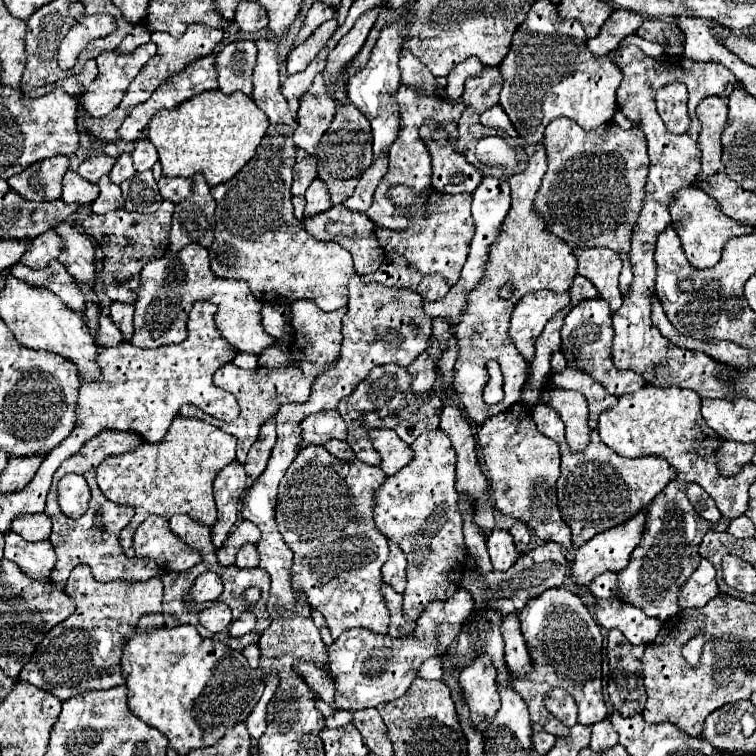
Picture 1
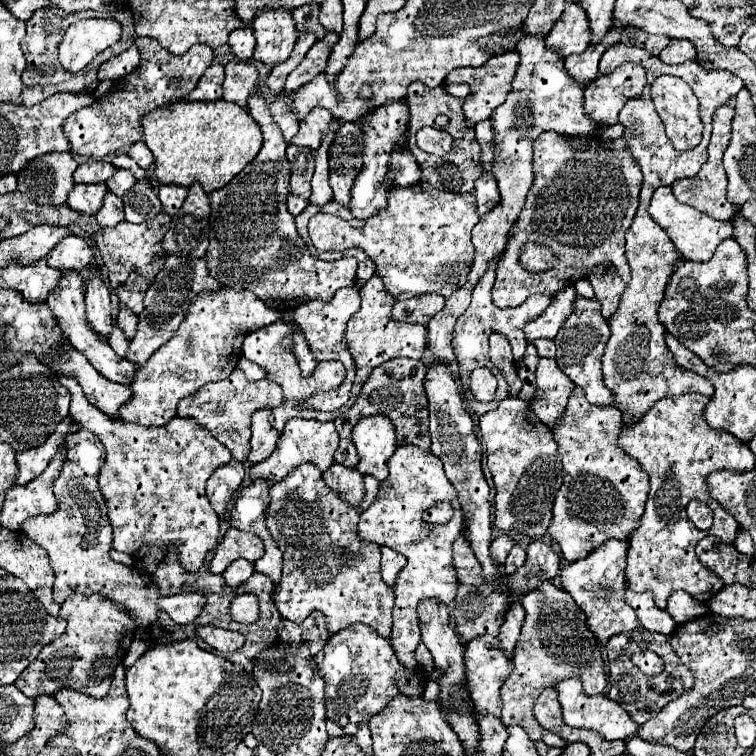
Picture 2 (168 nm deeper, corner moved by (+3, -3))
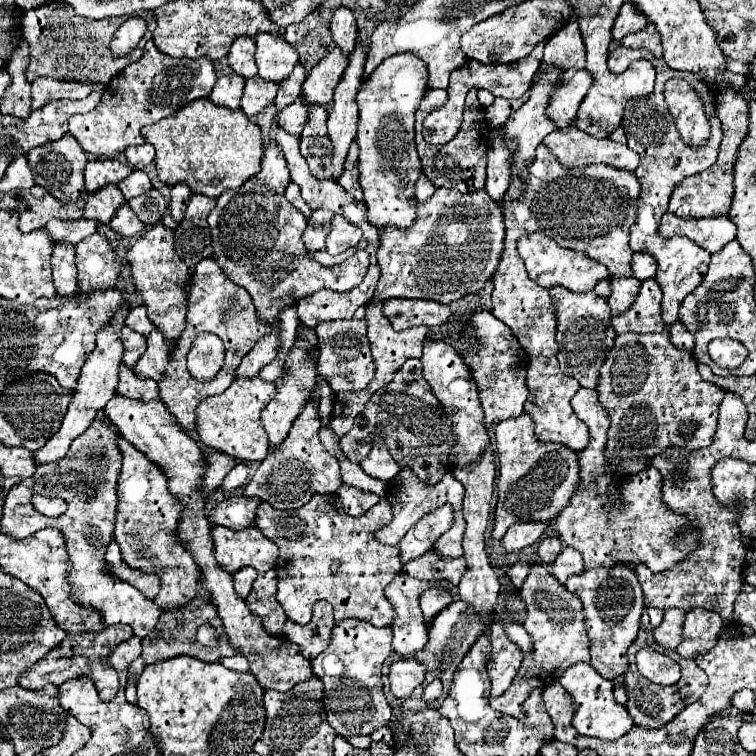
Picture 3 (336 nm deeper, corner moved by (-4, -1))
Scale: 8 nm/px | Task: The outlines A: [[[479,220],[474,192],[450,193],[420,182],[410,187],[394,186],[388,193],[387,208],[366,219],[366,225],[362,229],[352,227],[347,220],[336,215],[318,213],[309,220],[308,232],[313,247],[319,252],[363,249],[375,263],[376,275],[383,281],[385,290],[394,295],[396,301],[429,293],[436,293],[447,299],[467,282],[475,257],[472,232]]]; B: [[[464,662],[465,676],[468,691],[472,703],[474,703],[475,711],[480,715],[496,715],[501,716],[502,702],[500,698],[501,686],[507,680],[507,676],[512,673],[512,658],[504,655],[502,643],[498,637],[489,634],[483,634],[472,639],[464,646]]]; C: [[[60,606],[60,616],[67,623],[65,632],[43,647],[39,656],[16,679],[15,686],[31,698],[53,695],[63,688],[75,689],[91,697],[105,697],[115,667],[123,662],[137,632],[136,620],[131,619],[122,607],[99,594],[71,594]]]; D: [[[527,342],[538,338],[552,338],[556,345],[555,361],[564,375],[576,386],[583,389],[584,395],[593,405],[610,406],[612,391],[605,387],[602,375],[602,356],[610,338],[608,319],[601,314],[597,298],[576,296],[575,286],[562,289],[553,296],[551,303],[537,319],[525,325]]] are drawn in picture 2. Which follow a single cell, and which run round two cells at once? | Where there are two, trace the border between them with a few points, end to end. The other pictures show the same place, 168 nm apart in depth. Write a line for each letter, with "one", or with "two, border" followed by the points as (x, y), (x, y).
A: one
B: one
C: one
D: two, border (576, 296), (568, 317), (560, 325), (556, 335), (552, 338)

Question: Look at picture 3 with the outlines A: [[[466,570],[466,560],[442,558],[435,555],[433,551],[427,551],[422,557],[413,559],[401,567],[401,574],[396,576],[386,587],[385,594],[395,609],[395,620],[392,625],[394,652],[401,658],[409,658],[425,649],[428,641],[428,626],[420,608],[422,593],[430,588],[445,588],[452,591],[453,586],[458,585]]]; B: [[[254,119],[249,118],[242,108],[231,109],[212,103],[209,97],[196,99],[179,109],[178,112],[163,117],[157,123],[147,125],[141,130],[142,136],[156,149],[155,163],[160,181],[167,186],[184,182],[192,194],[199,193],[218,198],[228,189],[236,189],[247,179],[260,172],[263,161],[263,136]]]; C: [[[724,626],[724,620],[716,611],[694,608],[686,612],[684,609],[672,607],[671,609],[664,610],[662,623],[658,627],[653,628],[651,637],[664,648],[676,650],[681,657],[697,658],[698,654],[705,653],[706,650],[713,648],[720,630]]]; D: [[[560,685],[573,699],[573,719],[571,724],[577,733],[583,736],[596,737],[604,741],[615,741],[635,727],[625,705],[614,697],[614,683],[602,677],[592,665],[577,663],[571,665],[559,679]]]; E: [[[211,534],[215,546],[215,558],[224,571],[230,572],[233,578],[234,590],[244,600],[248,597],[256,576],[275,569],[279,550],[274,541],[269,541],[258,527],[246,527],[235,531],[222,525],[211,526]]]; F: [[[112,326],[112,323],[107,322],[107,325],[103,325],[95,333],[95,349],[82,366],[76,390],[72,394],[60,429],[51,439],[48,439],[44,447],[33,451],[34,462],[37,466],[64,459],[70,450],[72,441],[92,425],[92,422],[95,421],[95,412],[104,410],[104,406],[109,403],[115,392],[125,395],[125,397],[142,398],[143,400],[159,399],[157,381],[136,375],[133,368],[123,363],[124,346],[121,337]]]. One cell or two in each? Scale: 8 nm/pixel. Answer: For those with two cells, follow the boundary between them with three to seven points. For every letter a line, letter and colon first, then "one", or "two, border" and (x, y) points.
A: two, border (401, 574), (405, 573), (409, 576), (423, 579), (441, 577), (453, 585)
B: one
C: two, border (686, 612), (680, 640), (676, 649)
D: one
E: two, border (232, 574), (238, 568), (245, 565), (250, 566), (258, 574)
F: two, border (122, 361), (117, 368), (117, 391)

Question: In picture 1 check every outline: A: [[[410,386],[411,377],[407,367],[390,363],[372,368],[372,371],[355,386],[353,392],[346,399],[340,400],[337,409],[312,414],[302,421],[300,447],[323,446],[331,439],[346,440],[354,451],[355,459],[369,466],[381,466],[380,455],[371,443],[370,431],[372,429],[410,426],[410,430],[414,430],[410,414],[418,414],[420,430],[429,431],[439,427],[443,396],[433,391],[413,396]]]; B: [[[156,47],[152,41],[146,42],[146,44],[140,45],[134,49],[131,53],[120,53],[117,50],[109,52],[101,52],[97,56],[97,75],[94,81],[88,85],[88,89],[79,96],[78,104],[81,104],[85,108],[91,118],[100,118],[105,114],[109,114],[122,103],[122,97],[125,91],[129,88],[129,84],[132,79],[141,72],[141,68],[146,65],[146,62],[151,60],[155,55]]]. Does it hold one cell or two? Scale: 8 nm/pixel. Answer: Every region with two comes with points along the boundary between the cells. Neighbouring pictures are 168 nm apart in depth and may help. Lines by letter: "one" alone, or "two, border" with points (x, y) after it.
A: two, border (337, 409), (346, 424), (346, 439)
B: one

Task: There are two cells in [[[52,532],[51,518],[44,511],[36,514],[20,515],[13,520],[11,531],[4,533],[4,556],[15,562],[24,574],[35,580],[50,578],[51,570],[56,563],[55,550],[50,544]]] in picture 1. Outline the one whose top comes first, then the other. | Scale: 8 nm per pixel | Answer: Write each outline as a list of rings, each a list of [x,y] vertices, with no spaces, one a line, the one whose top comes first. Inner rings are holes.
[[[44,511],[36,514],[20,515],[13,520],[11,532],[19,534],[28,542],[40,542],[50,539],[51,518]]]
[[[11,531],[3,535],[6,543],[5,558],[15,562],[29,578],[35,580],[50,578],[51,570],[56,563],[56,554],[49,540],[28,542]]]

